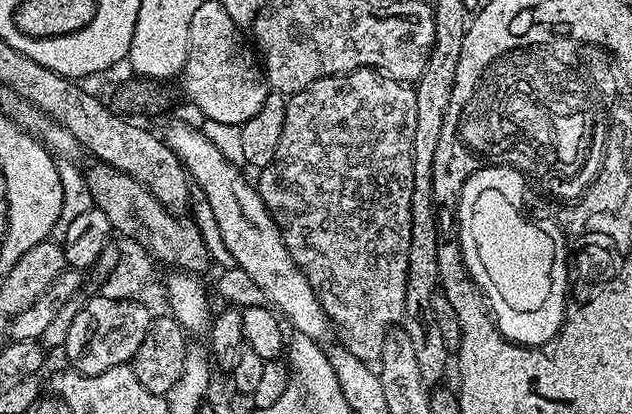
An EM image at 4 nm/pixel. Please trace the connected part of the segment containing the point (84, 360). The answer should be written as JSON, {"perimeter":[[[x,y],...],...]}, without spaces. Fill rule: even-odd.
{"perimeter":[[[95,294],[84,303],[73,320],[65,345],[67,360],[72,369],[86,376],[96,376],[105,370],[113,370],[122,364],[130,365],[137,354],[137,346],[145,342],[153,315],[148,306],[131,300],[114,300]]]}

